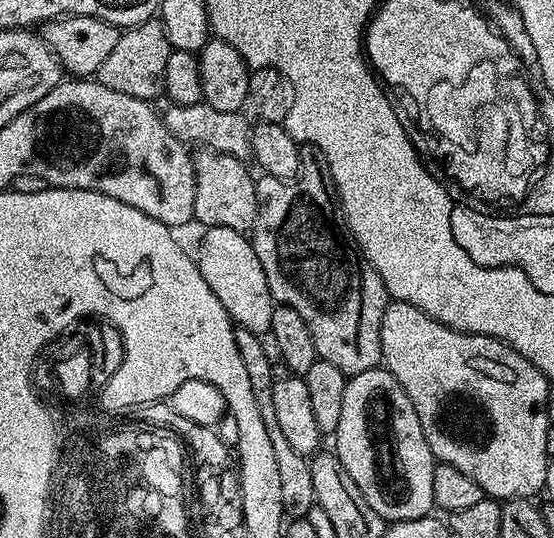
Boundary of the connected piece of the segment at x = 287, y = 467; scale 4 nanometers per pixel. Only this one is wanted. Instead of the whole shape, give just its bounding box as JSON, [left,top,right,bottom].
[235,325,315,520]

